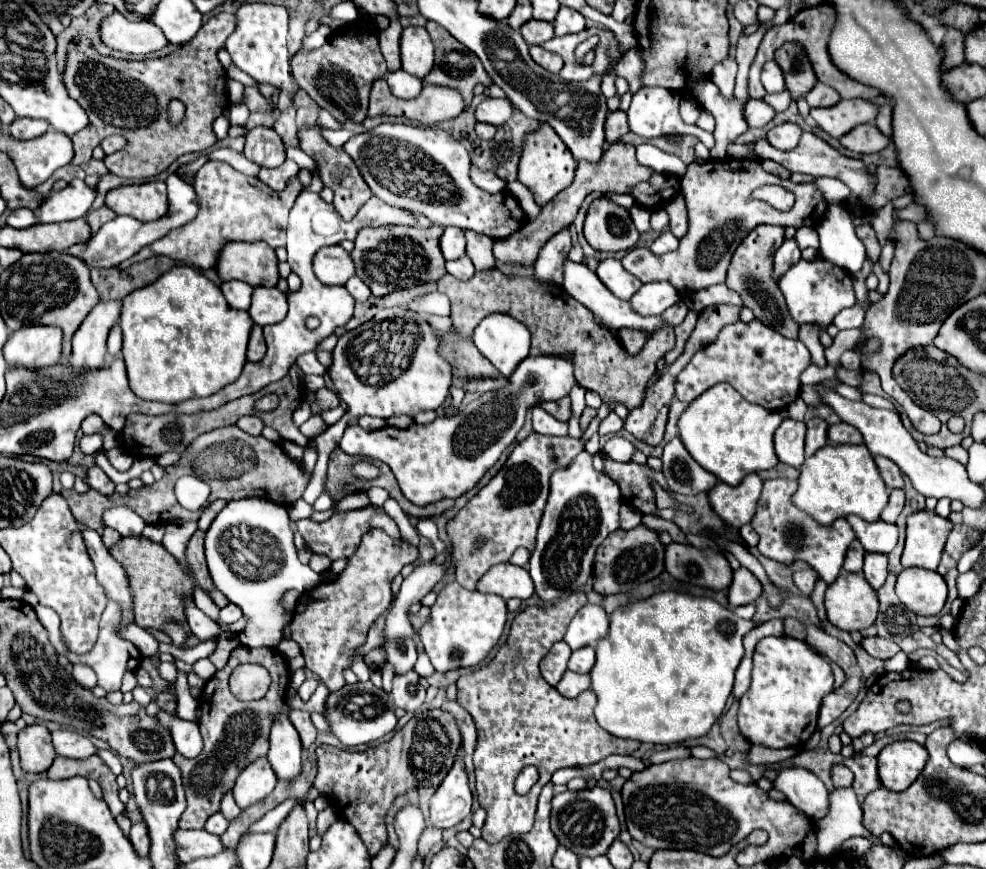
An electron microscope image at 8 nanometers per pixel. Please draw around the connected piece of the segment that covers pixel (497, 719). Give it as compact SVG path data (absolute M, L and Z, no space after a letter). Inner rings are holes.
M573 592L555 604L529 606L521 610L511 622L509 638L497 650L495 658L487 666L457 680L457 702L473 716L477 726L473 764L477 802L487 810L487 820L481 828L481 838L487 842L501 842L505 836L529 832L533 826L533 812L537 810L537 796L557 770L589 766L611 754L631 756L639 748L637 740L611 736L597 724L593 716L597 698L591 690L569 700L553 686L545 684L539 672L541 658L555 642L563 640L571 618L585 604L585 594ZM513 680L521 680L525 684L523 694L511 692L509 686ZM525 766L537 766L539 782L533 784L525 796L519 796L515 794L513 784Z

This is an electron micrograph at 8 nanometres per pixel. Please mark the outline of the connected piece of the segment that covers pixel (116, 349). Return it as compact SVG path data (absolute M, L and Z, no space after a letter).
M117 326L117 328L113 328L113 332L109 334L109 340L107 340L109 356L111 356L111 358L115 358L115 356L121 354L121 342L123 342L123 338L121 338L121 328Z

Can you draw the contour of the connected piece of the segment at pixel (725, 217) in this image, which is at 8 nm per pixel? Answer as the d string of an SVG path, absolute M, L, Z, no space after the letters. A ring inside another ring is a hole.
M749 152L743 158L723 158L723 160L709 160L705 164L689 164L687 174L681 178L681 192L689 212L689 230L679 240L679 248L675 252L667 252L655 256L649 248L633 248L621 260L623 268L637 276L641 282L653 280L667 280L671 282L681 294L691 294L713 284L725 282L729 260L741 244L741 240L765 220L773 220L775 226L819 226L825 212L827 202L823 192L815 184L795 184L791 180L781 180L763 170L761 158ZM765 184L781 184L795 194L795 206L789 212L777 212L767 202L753 200L751 192Z

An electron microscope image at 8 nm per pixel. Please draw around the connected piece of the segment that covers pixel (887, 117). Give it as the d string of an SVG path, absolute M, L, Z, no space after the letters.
M889 104L879 106L879 114L877 114L877 118L875 118L875 126L877 126L885 136L891 136L891 106L889 106Z

